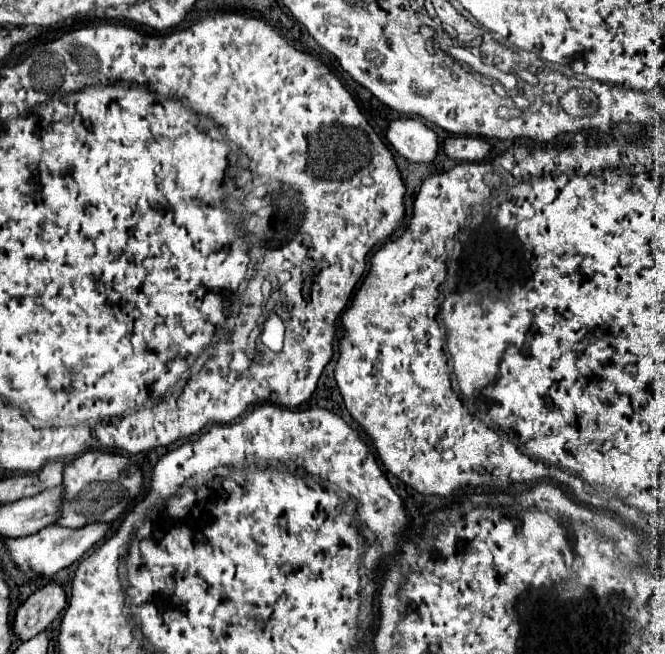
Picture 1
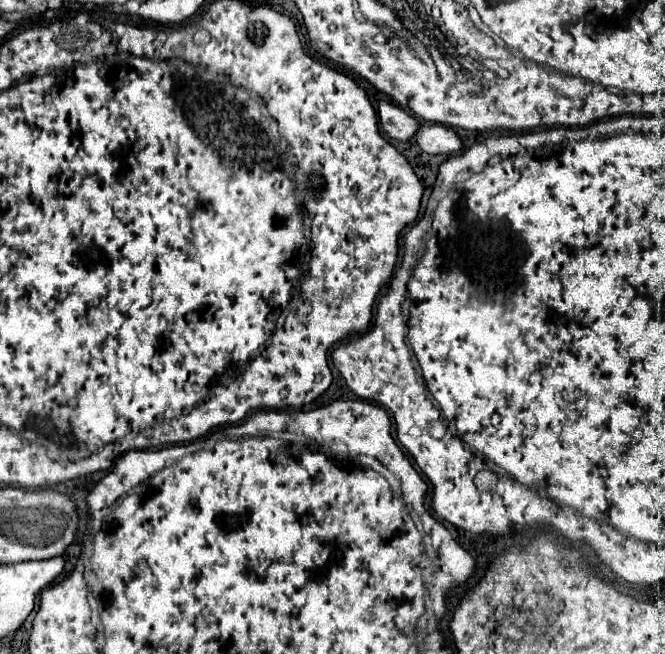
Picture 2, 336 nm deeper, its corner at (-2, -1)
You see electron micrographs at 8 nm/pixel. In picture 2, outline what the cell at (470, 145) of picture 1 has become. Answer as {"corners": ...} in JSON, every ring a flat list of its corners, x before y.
{"corners":[[444,125,420,127,416,139,418,139,418,145,430,155,452,155,464,149,456,131]]}

